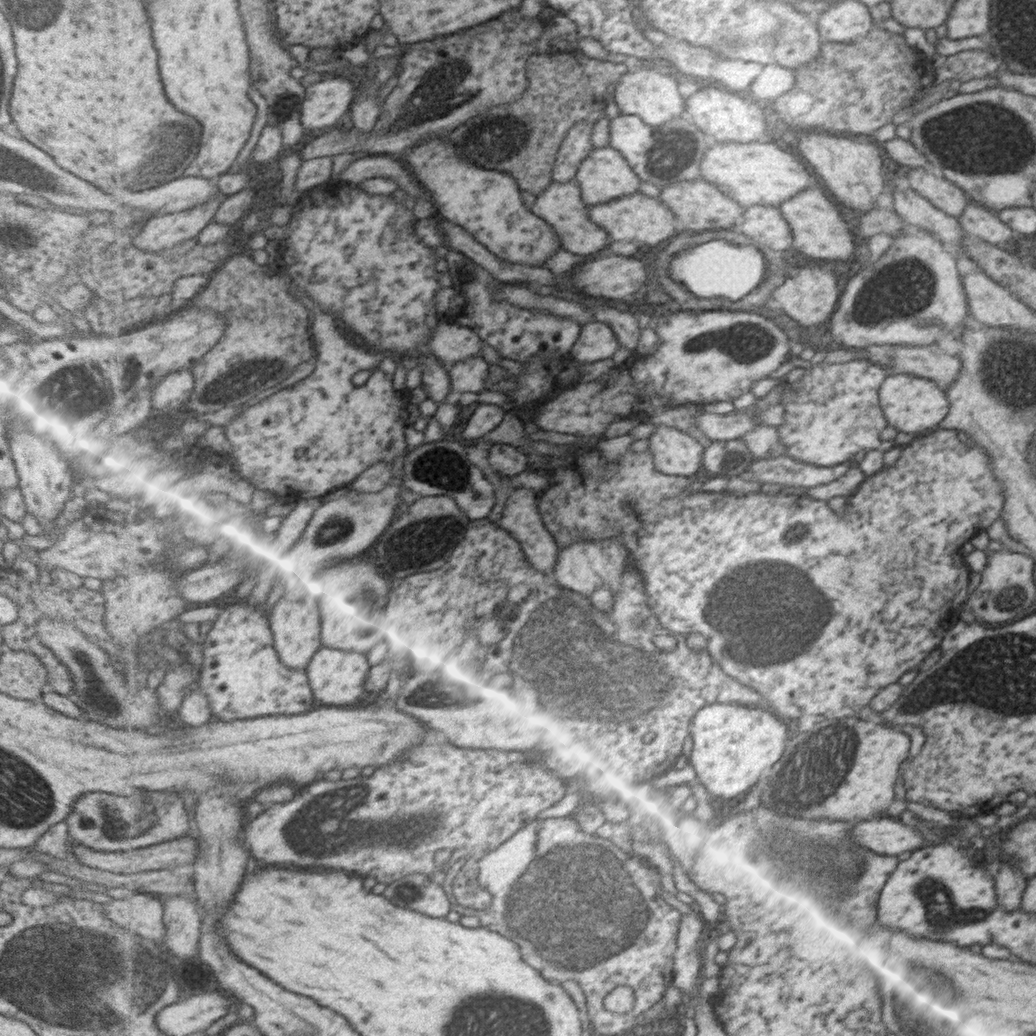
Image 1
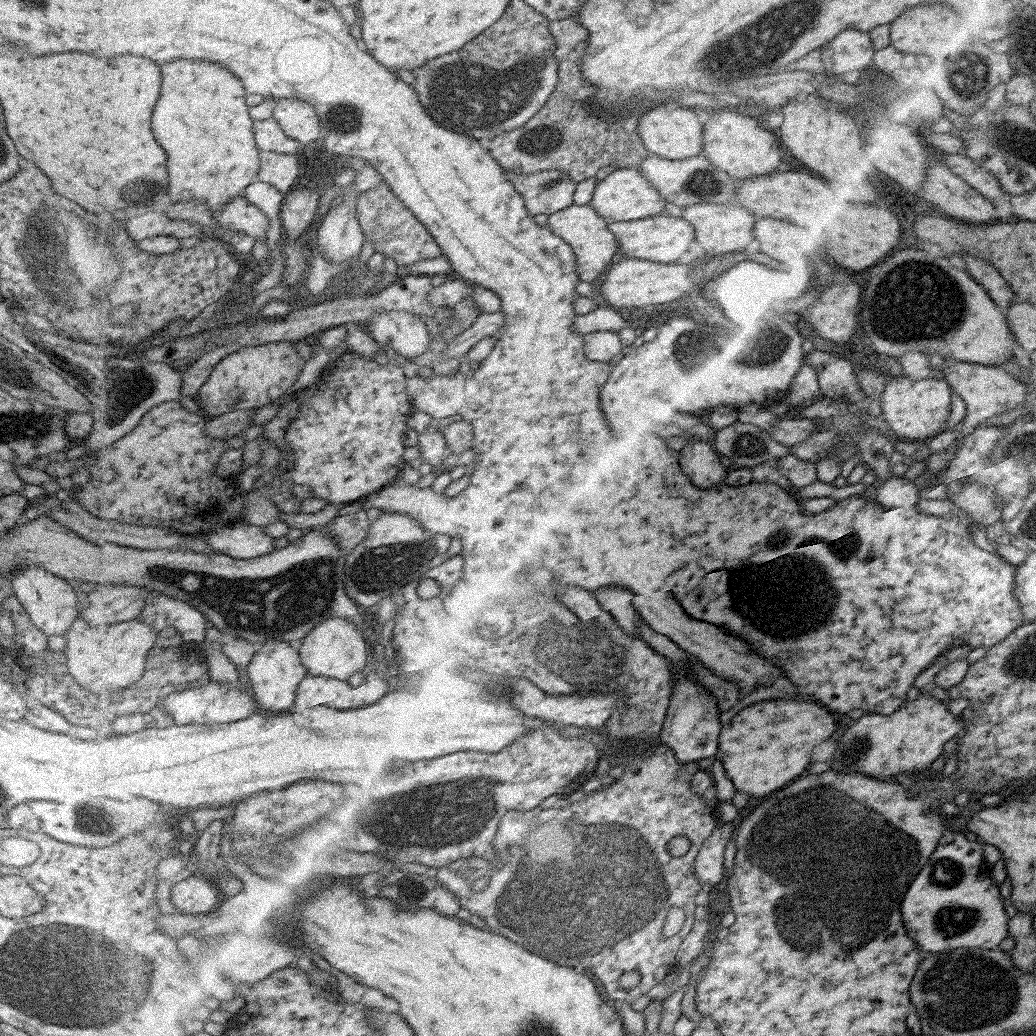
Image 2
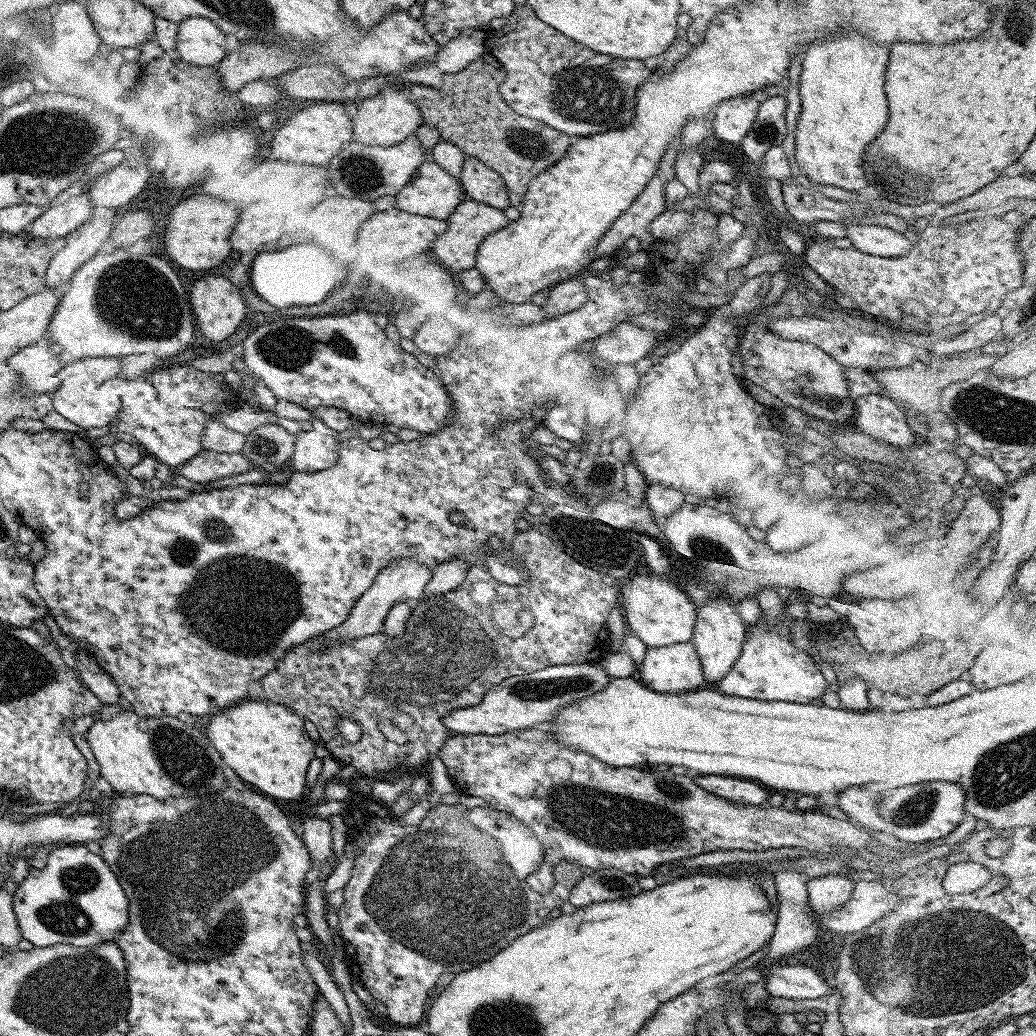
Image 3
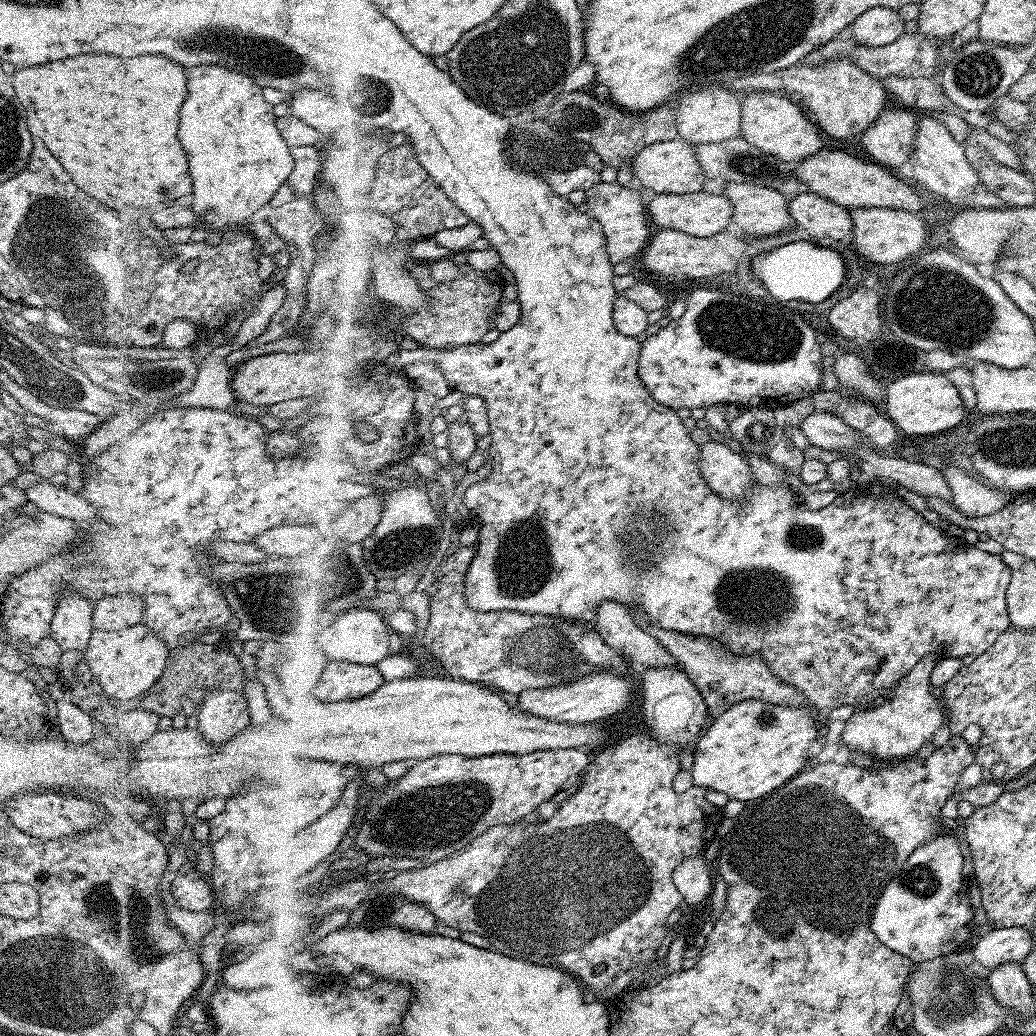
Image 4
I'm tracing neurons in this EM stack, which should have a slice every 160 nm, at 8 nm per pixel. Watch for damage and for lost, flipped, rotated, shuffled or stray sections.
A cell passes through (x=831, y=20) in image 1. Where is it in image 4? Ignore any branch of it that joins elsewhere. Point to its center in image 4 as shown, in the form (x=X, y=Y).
(x=883, y=26)

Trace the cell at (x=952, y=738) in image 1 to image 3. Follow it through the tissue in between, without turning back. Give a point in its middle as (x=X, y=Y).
(x=5, y=692)

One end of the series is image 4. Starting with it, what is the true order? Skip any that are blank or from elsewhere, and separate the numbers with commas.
4, 2, 3, 1

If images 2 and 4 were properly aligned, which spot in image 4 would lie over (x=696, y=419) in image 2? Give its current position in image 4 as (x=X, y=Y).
(x=705, y=414)

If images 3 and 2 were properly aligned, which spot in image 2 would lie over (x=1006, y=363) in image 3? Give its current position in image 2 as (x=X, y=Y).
(x=33, y=367)

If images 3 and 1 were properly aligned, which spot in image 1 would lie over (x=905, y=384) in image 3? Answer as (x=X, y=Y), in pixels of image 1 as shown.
(x=148, y=371)

